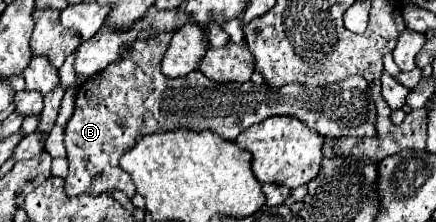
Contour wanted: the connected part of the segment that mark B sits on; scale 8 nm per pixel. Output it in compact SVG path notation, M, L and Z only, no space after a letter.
M162 31L150 39L136 39L132 47L126 49L126 53L118 61L110 63L104 71L96 73L94 77L88 77L78 87L74 113L64 131L64 145L68 151L68 163L70 163L68 177L64 179L64 191L68 197L76 197L82 193L102 195L102 193L122 191L132 199L136 193L136 187L130 175L118 165L118 161L126 151L134 147L136 139L156 133L156 131L172 131L172 129L184 129L184 127L192 131L210 129L222 139L234 141L240 131L256 123L262 123L264 119L272 115L290 115L306 123L310 129L314 129L322 137L342 137L342 135L372 137L376 135L376 129L374 129L376 107L370 97L370 87L366 79L362 79L360 75L352 75L344 79L342 83L330 85L328 89L312 91L312 97L310 97L310 91L306 91L306 87L298 83L290 83L290 85L274 87L274 89L266 85L256 87L250 81L248 83L214 83L212 79L206 79L206 75L202 75L200 71L188 73L180 79L166 79L160 71L160 61L162 61L162 51L166 51L166 43L170 43L172 39L172 33L174 31Z

